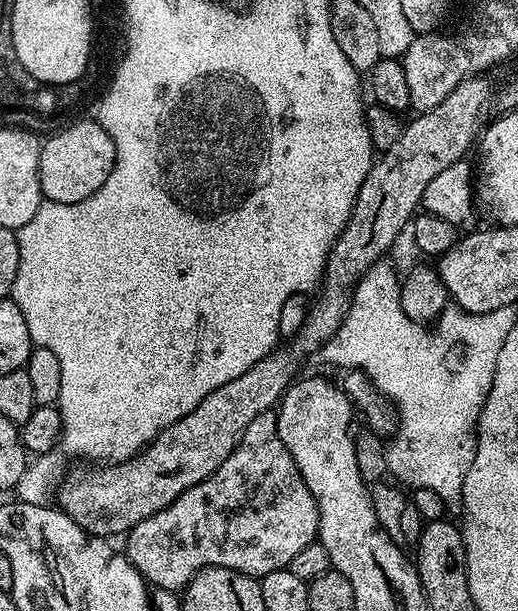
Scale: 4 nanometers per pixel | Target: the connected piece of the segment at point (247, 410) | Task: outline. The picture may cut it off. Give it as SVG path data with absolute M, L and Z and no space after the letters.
M481 75L460 82L456 90L452 90L452 94L448 94L448 98L440 102L440 106L432 106L432 110L417 113L413 117L415 120L411 124L409 121L403 127L400 139L387 152L381 153L375 159L374 165L368 170L356 194L352 214L344 230L336 238L330 255L326 258L326 270L321 282L322 289L313 297L315 300L312 300L306 309L304 324L289 342L279 343L274 351L269 352L260 362L256 362L256 366L244 370L240 378L232 378L232 382L224 382L224 386L212 390L212 394L208 394L208 398L204 398L204 402L200 402L196 410L172 422L172 426L165 428L151 444L143 448L131 460L110 462L105 466L90 466L87 472L76 473L67 484L65 481L59 487L56 493L57 507L67 512L91 536L115 538L114 536L119 535L118 537L121 537L130 532L132 526L136 526L136 522L144 522L144 518L164 510L164 506L172 506L172 502L176 502L176 498L180 498L184 490L192 490L192 486L204 482L204 478L213 474L220 466L220 462L224 462L224 458L228 458L228 454L232 454L235 446L242 441L242 436L248 430L248 422L252 422L256 414L271 411L286 393L295 377L303 371L301 370L302 363L317 348L322 348L325 344L327 347L333 341L348 314L355 286L372 265L379 263L385 257L382 255L397 242L398 235L405 228L407 231L408 225L419 211L424 198L424 190L428 190L428 182L432 182L432 178L436 178L436 174L442 173L447 166L452 166L452 162L463 159L467 155L466 151L473 144L475 147L487 123L486 111L489 113L492 108L492 87L490 88L486 79L485 75Z

